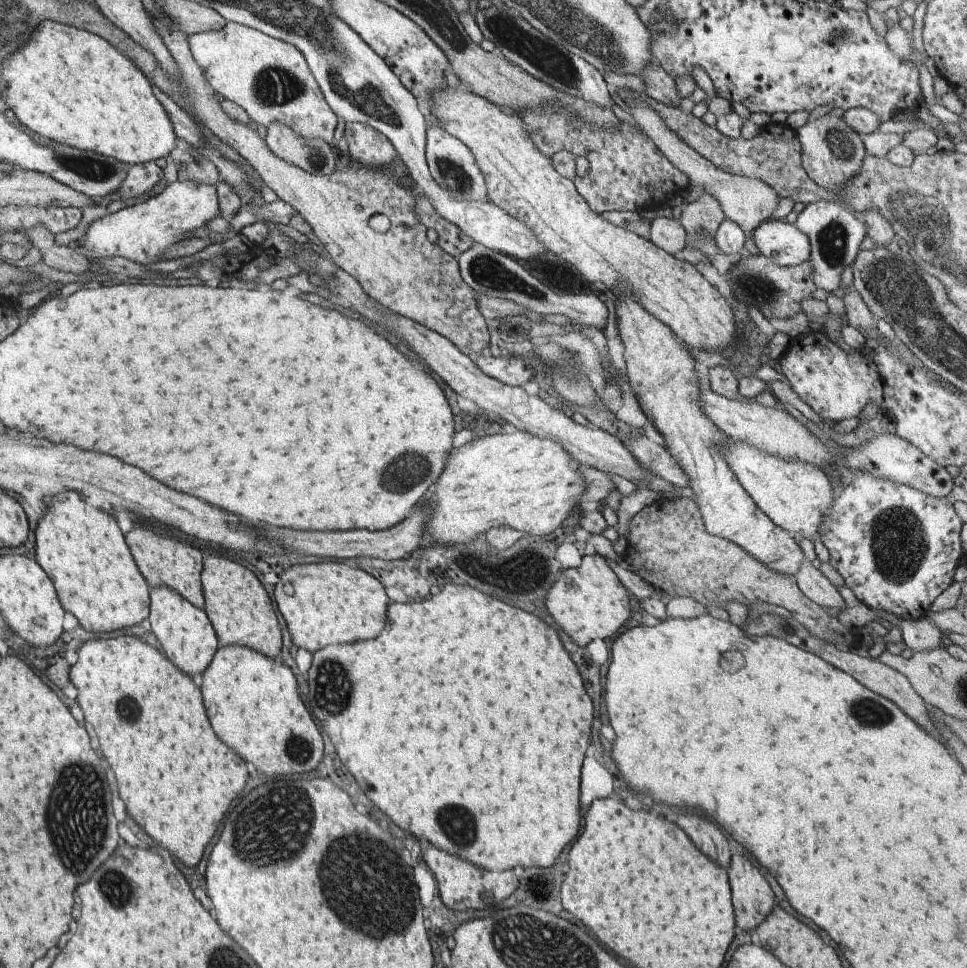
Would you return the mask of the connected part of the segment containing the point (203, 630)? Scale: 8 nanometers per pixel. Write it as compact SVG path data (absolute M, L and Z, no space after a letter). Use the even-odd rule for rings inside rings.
M154 587L150 591L150 624L152 633L162 645L164 654L189 676L201 675L209 668L216 656L220 643L213 623L206 611L194 606L177 591L169 587Z

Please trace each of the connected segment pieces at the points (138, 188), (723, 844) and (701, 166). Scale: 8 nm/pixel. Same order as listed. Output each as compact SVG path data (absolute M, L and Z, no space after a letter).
M154 161L131 165L128 176L116 192L122 201L128 202L129 198L136 198L148 194L164 176L163 170Z
M682 814L676 824L688 834L688 838L702 854L706 854L714 864L728 870L731 863L730 846L728 838L722 834L718 825L704 820L702 816L690 814Z
M628 101L626 104L630 107L630 114L635 118L638 126L646 132L648 138L659 148L659 151L688 177L689 184L692 187L698 186L698 188L702 188L706 193L712 195L719 202L725 218L737 222L747 236L752 236L753 230L761 222L772 218L772 214L778 208L780 193L768 183L762 182L762 179L746 178L744 175L724 172L714 166L711 160L704 158L681 138L678 138L678 135L664 124L658 113L646 103Z

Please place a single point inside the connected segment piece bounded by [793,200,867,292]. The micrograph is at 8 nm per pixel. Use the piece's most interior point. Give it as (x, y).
(835, 234)

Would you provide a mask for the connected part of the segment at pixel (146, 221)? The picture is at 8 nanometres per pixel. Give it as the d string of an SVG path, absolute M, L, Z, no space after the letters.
M180 179L166 185L162 193L150 197L146 202L114 213L108 212L104 217L90 223L87 232L78 240L78 250L89 260L123 256L129 261L147 265L162 260L162 252L166 252L168 247L190 239L190 234L196 228L204 228L216 216L221 216L217 187Z

